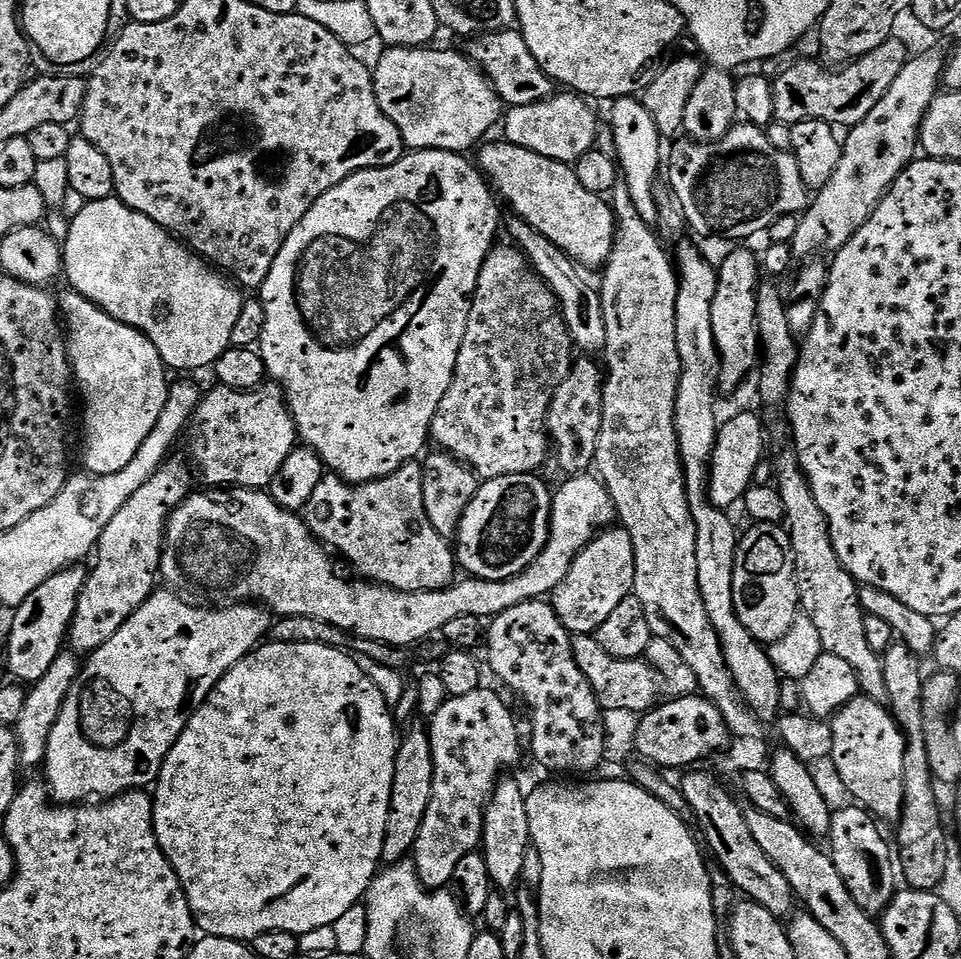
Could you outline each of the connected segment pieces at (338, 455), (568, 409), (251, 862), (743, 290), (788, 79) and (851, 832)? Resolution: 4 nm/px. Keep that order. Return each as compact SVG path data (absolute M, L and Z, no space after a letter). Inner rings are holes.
M412 150L390 166L363 168L348 176L338 186L326 190L322 198L315 200L302 222L294 226L278 258L274 258L274 266L266 282L258 290L258 299L266 310L266 326L262 326L258 351L268 376L284 389L284 397L288 399L288 408L296 423L297 437L320 455L329 473L350 484L381 480L403 464L413 463L425 451L424 443L429 443L438 402L442 402L446 390L450 390L470 318L472 298L476 295L478 274L482 270L482 262L497 243L496 231L502 228L501 205L484 173L468 158L459 152L446 150Z
M580 359L573 363L570 374L552 395L546 425L554 460L556 456L557 464L567 475L585 473L595 463L598 434L601 432L604 372L601 363L599 366L592 361L595 359Z
M314 642L261 643L216 683L190 722L186 722L186 730L182 730L178 742L174 742L170 754L166 754L166 762L162 762L160 776L154 785L152 821L158 846L182 882L186 898L195 913L196 927L201 933L250 942L263 932L286 930L304 938L307 932L331 929L332 924L350 910L350 906L363 901L376 877L382 864L382 842L386 838L386 818L390 814L398 724L393 717L390 700L388 704L383 690L364 673L365 665L355 655L347 656L344 650L340 646Z
M736 248L724 261L719 261L718 290L710 306L710 319L714 325L714 342L720 355L719 391L736 392L748 371L757 367L762 356L758 330L758 293L762 283L762 264L748 248Z
M893 38L882 42L878 50L870 50L870 54L835 70L820 62L800 60L772 80L776 120L789 126L806 119L824 120L833 126L844 124L845 129L853 128L874 110L874 106L878 106L878 102L882 102L882 94L890 90L894 78L898 78L909 58L907 46L899 38Z
M855 802L849 805L849 808L837 807L833 811L826 840L827 843L832 843L830 855L838 874L842 874L842 882L846 882L846 890L850 890L854 902L863 912L876 918L890 906L898 891L894 848L891 843L888 845L884 841L884 836L880 833L881 825L867 808Z

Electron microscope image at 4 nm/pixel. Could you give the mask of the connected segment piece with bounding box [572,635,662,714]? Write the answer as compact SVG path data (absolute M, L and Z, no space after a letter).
M575 635L572 640L572 649L578 668L582 670L582 674L585 674L605 711L621 709L625 713L643 714L657 703L656 695L659 694L662 684L657 672L646 659L614 658L598 645L593 635Z

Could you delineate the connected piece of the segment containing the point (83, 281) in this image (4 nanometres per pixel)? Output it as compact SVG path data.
M115 198L87 201L83 210L77 216L71 217L70 221L69 236L62 243L62 272L65 277L68 275L68 280L72 283L69 284L71 291L79 292L87 300L92 300L103 312L109 312L118 322L143 332L164 360L165 369L171 370L173 373L175 373L174 371L180 372L176 374L196 374L192 372L198 371L199 368L211 369L216 360L222 358L224 351L232 347L234 326L238 319L238 313L241 312L244 305L245 297L242 295L241 289L227 275L217 271L204 257L196 255L187 244L177 240L172 233L162 226L158 226L146 214L138 214L133 208Z

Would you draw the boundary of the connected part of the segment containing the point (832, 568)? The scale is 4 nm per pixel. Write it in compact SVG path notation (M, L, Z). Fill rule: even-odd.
M791 447L784 448L777 454L774 480L775 476L774 484L784 507L783 523L787 527L794 554L794 574L803 615L808 616L810 622L814 622L818 629L818 638L822 638L824 651L838 654L838 658L843 658L850 662L850 666L854 666L861 693L872 700L887 701L884 662L881 653L870 650L870 642L866 639L866 613L860 604L860 588L855 578L846 570L846 566L842 566L834 550L830 522L826 514L822 514L822 506L818 506L808 476Z

